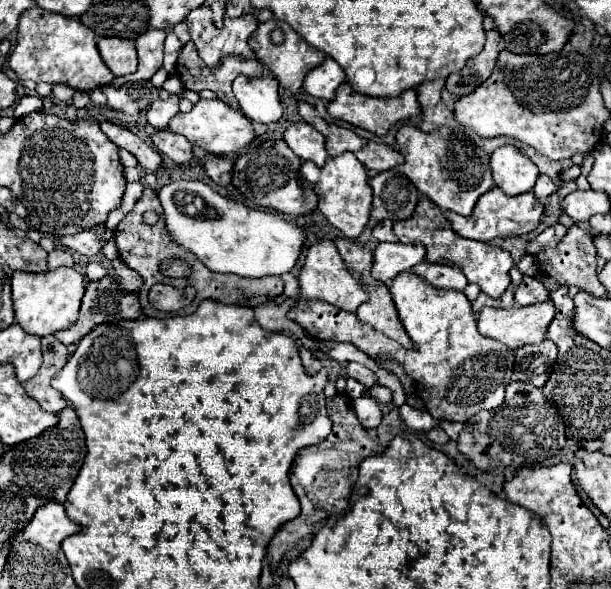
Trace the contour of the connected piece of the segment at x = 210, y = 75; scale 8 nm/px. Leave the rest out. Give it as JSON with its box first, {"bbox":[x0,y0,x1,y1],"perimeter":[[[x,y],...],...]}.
{"bbox":[177,42,263,110],"perimeter":[[[187,42],[181,50],[177,62],[177,74],[187,90],[213,90],[223,102],[237,110],[237,98],[231,90],[231,82],[239,76],[261,76],[263,64],[259,60],[245,60],[245,58],[225,58],[221,64],[205,66],[197,53],[195,44]]]}

